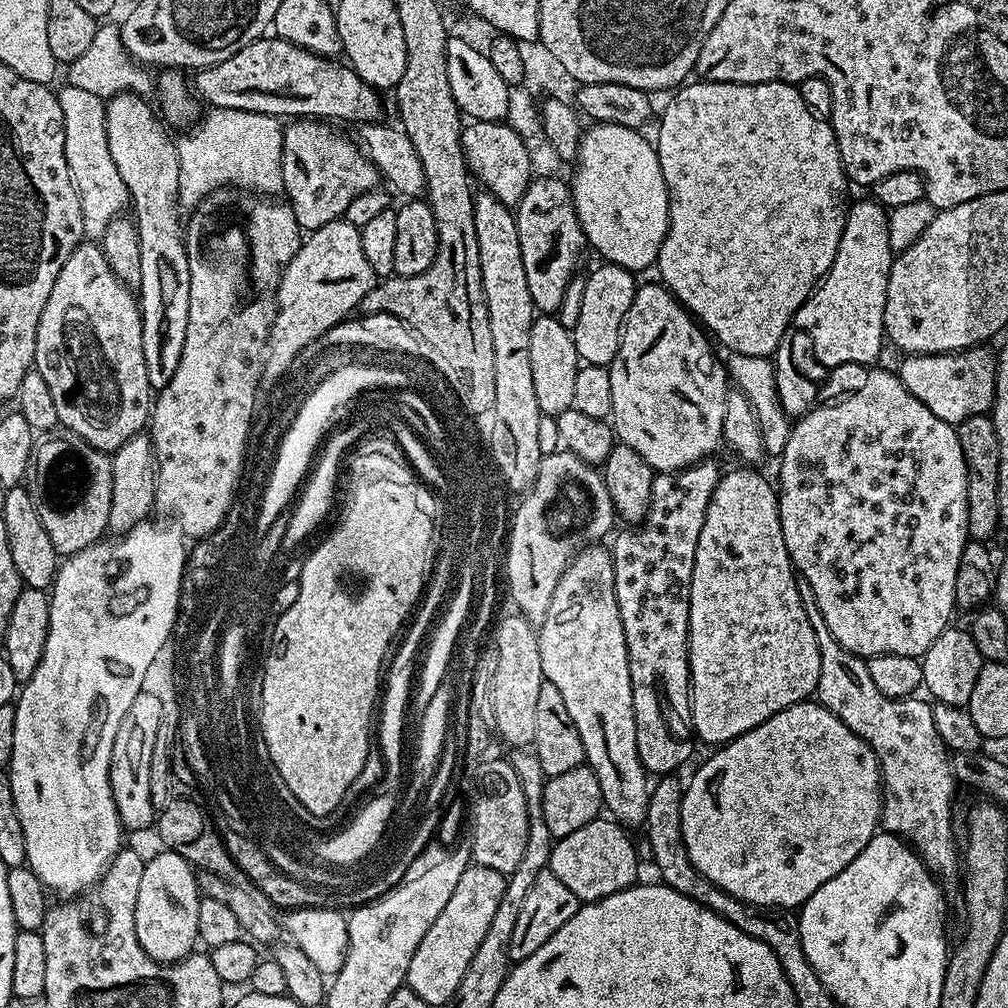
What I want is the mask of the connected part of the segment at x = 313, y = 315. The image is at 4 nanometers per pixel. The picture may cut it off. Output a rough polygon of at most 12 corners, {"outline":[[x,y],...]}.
{"outline":[[331,220],[290,258],[263,379],[359,309],[377,282],[360,229]]}

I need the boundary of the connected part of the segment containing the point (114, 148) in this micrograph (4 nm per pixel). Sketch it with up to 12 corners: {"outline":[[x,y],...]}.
{"outline":[[132,92],[107,99],[108,150],[139,236],[146,378],[178,370],[190,304],[179,154]]}

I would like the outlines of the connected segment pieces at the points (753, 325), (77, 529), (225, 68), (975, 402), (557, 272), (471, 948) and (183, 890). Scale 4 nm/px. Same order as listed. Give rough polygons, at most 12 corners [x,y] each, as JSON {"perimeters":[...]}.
{"perimeters":[[[688,82],[654,147],[655,267],[771,357],[850,181],[799,87]],[[35,445],[30,491],[57,557],[105,539],[112,457]],[[263,36],[191,77],[212,108],[375,123],[345,63]],[[988,346],[908,354],[902,386],[953,426],[996,397]],[[533,179],[514,213],[535,311],[556,314],[586,252],[571,187]],[[464,871],[406,984],[429,1006],[458,990],[502,902],[505,873]],[[160,850],[138,882],[134,930],[174,964],[198,944],[198,872]]]}

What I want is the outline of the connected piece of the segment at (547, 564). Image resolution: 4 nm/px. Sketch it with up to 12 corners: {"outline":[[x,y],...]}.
{"outline":[[541,456],[510,521],[508,592],[538,626],[617,523],[599,467]]}

